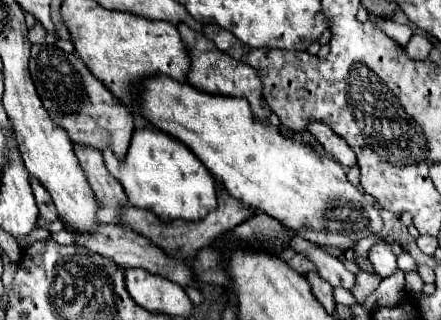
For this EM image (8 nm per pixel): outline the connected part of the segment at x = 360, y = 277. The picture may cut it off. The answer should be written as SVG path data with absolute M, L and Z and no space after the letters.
M359 271L355 277L357 277L357 283L355 283L355 289L351 289L351 295L355 297L357 303L363 303L383 281L383 277L379 275L365 275L365 271Z

